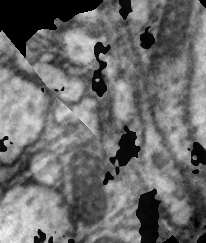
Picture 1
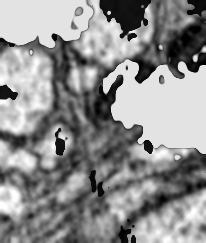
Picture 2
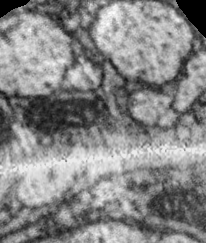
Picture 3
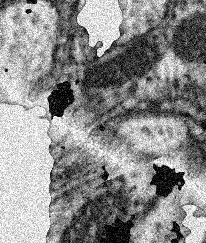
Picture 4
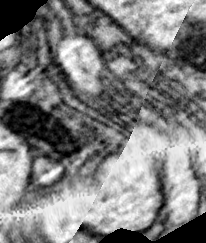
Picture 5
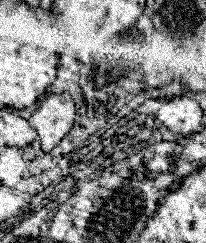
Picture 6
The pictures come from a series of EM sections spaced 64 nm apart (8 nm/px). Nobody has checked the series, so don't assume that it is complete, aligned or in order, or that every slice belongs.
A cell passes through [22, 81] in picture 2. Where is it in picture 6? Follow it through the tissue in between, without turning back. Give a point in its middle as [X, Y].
[16, 61]

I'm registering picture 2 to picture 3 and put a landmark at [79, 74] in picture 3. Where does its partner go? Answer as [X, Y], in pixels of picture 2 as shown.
[85, 71]

